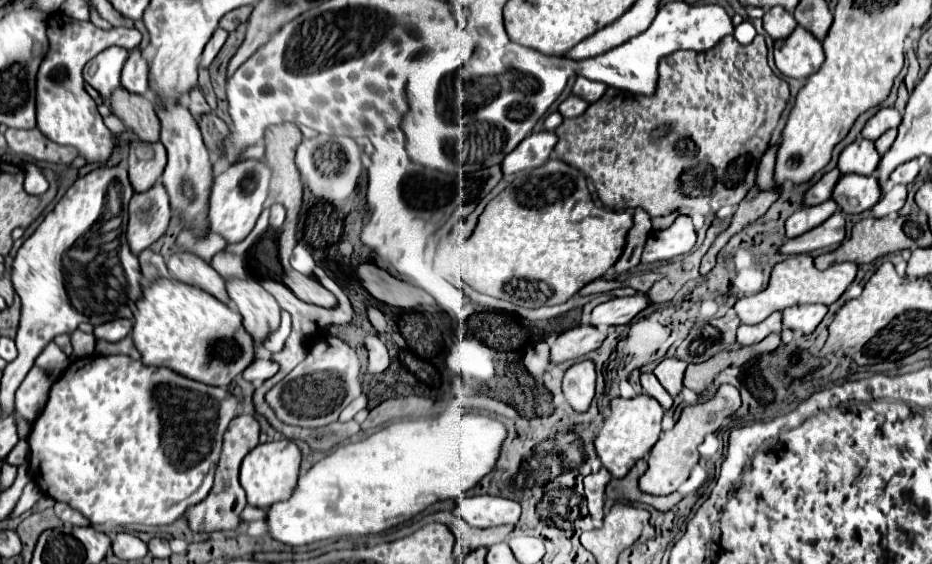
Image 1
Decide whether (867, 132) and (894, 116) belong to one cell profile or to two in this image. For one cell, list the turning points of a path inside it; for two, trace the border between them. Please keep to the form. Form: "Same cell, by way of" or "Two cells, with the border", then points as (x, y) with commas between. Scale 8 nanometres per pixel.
Same cell, by way of (882, 119)

